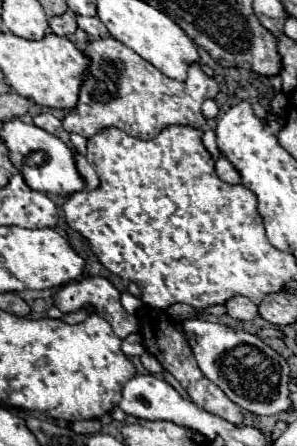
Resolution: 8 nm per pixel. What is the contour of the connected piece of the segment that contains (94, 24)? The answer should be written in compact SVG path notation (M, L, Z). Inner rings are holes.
M78 17L78 27L84 29L90 37L98 39L98 37L108 37L108 29L104 27L104 23L98 17Z

